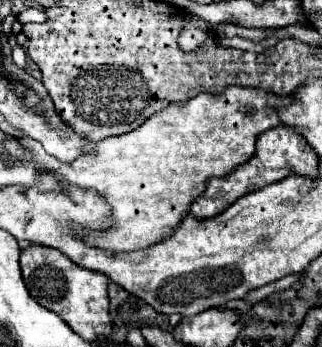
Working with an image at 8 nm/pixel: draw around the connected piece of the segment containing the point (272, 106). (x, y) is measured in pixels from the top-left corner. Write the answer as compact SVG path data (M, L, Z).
M227 87L221 95L197 95L195 99L183 103L183 105L169 105L167 109L155 113L151 119L147 119L139 129L123 133L119 137L103 139L101 143L95 143L99 149L95 155L81 155L73 163L61 163L53 159L47 151L43 151L41 143L35 139L19 139L19 143L27 149L31 149L35 161L41 161L49 171L53 171L59 179L65 179L79 187L91 187L97 189L103 199L113 209L113 221L115 227L107 231L91 231L85 241L91 247L107 249L107 251L137 251L151 247L153 243L159 243L163 237L173 235L173 231L181 225L185 215L189 213L191 203L205 191L205 185L211 177L225 177L235 167L249 161L255 153L255 141L261 133L267 129L273 129L281 125L281 119L277 115L279 105L293 103L293 95L277 97L261 89L243 89L243 87Z

